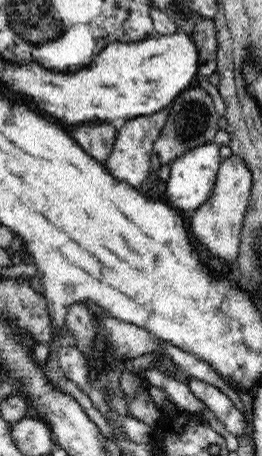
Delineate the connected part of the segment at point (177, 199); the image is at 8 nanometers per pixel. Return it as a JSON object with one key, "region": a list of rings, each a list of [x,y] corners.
{"region":[[[215,142],[205,143],[205,145],[186,151],[170,163],[170,176],[166,181],[166,195],[169,205],[175,209],[192,213],[202,203],[205,203],[205,200],[209,199],[212,189],[215,187],[217,170],[222,161],[219,154],[220,146]]]}

